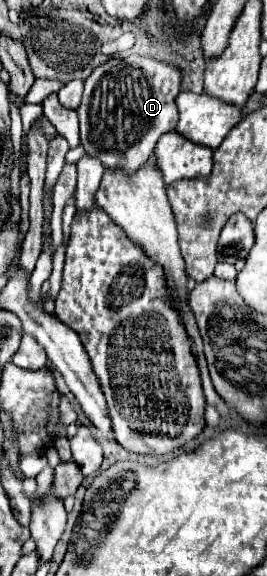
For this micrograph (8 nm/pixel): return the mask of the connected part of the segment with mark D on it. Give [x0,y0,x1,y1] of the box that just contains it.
[76,56,180,176]

